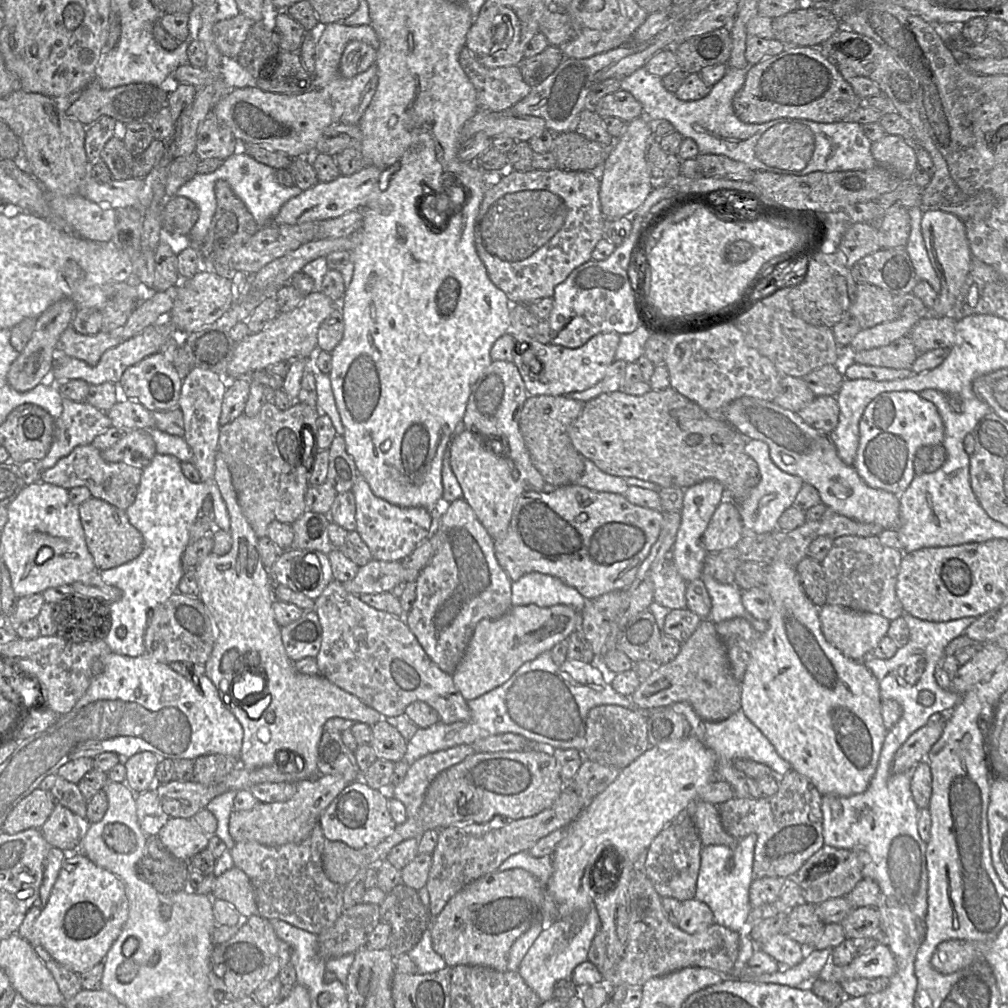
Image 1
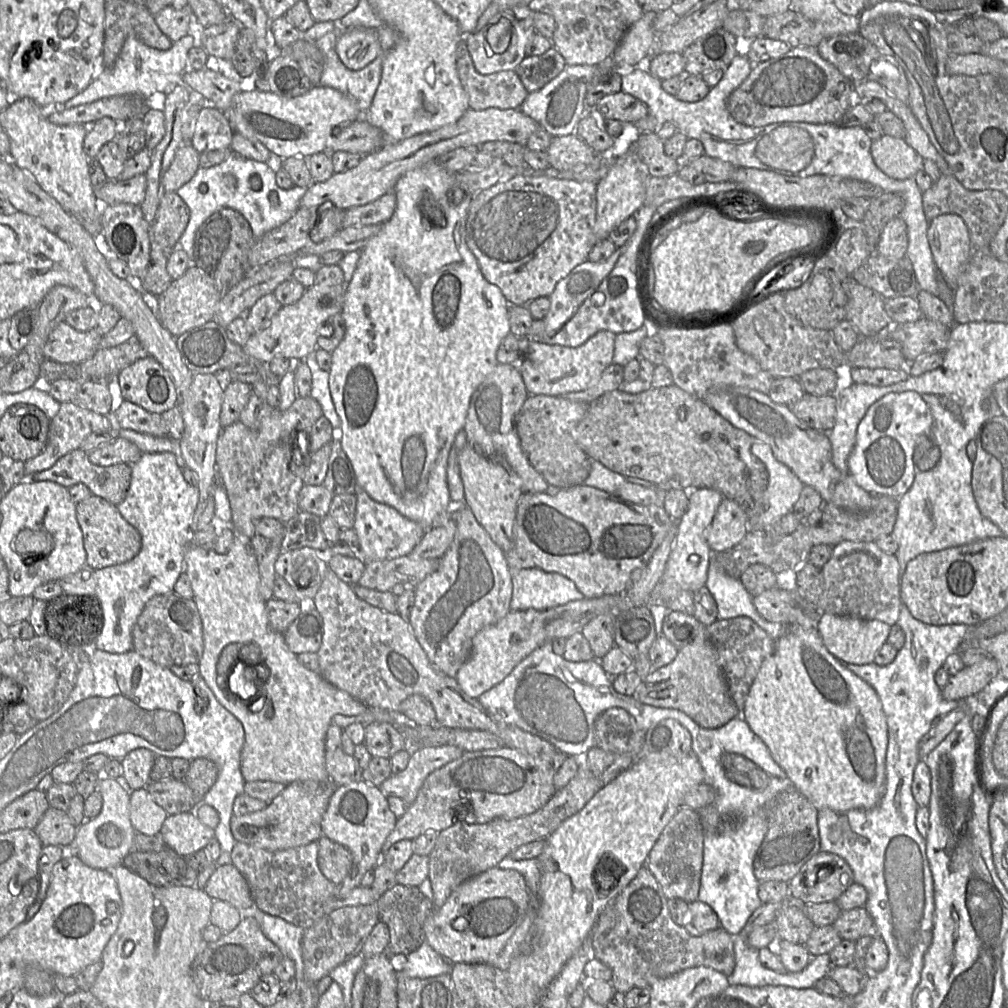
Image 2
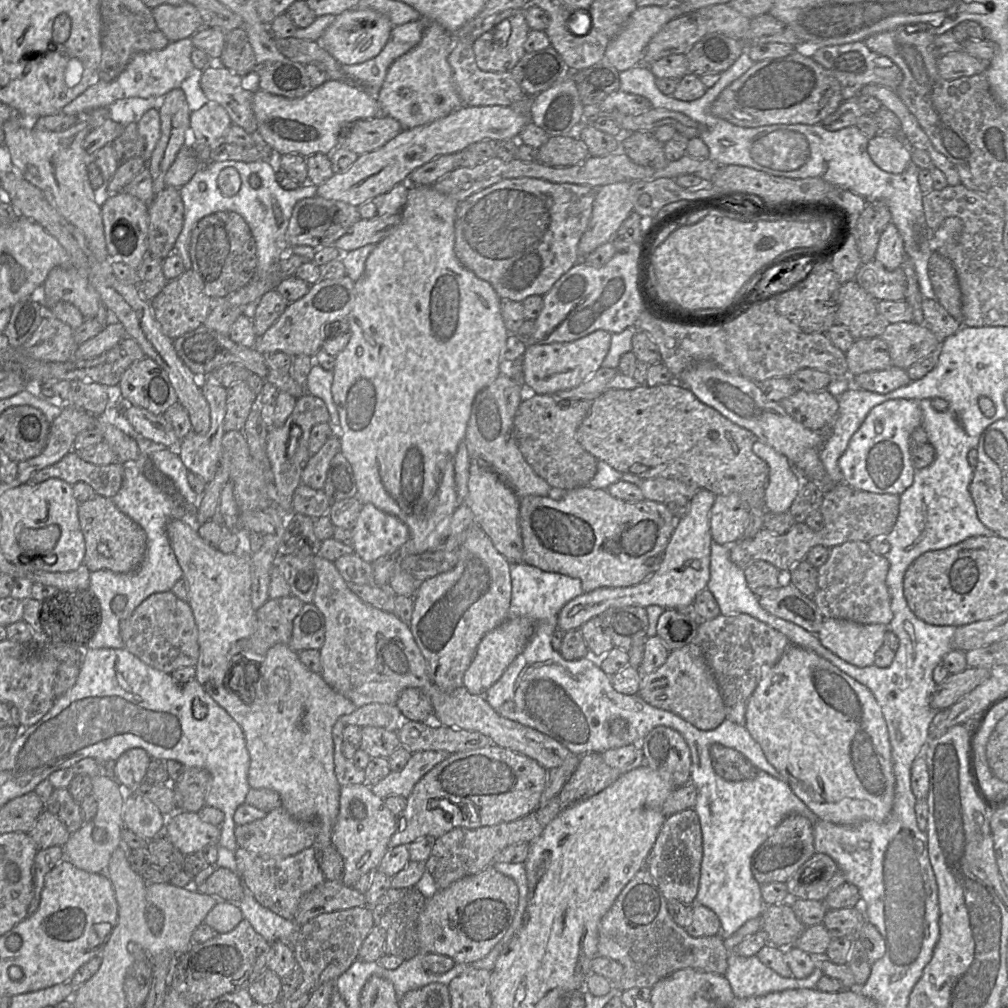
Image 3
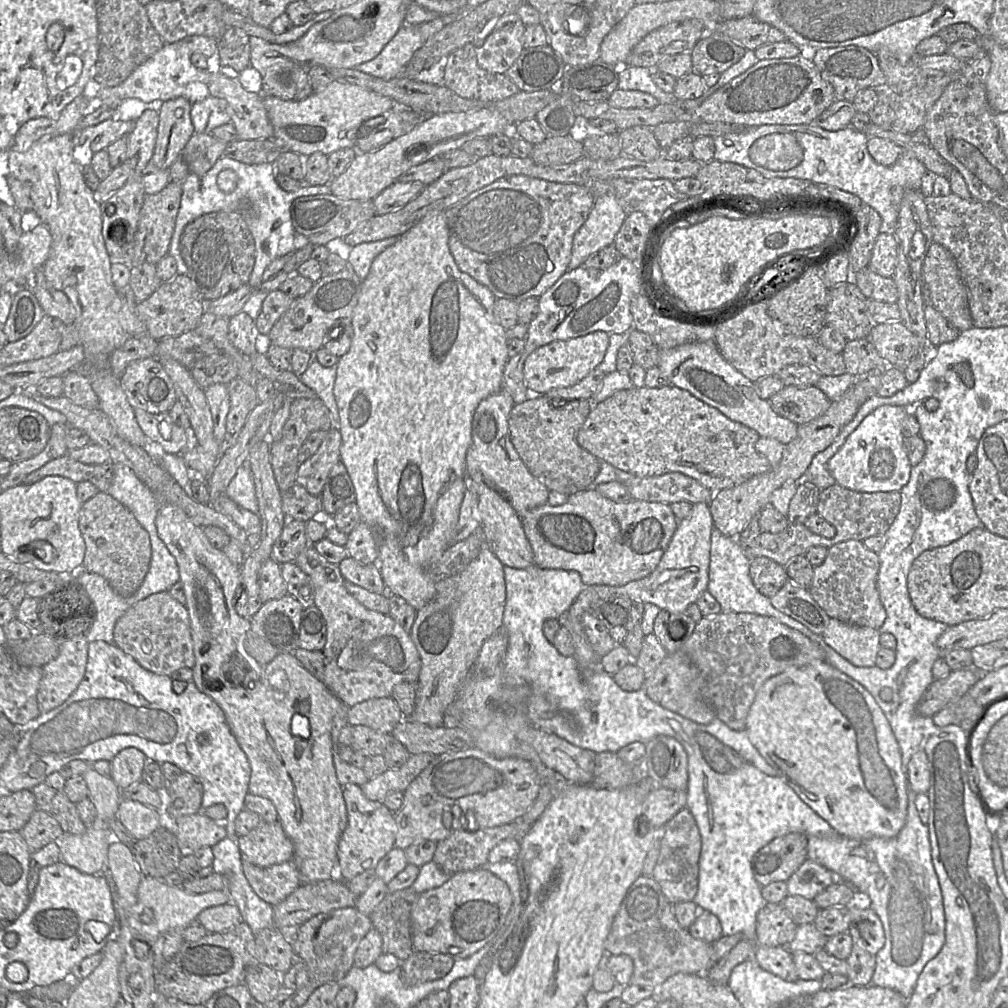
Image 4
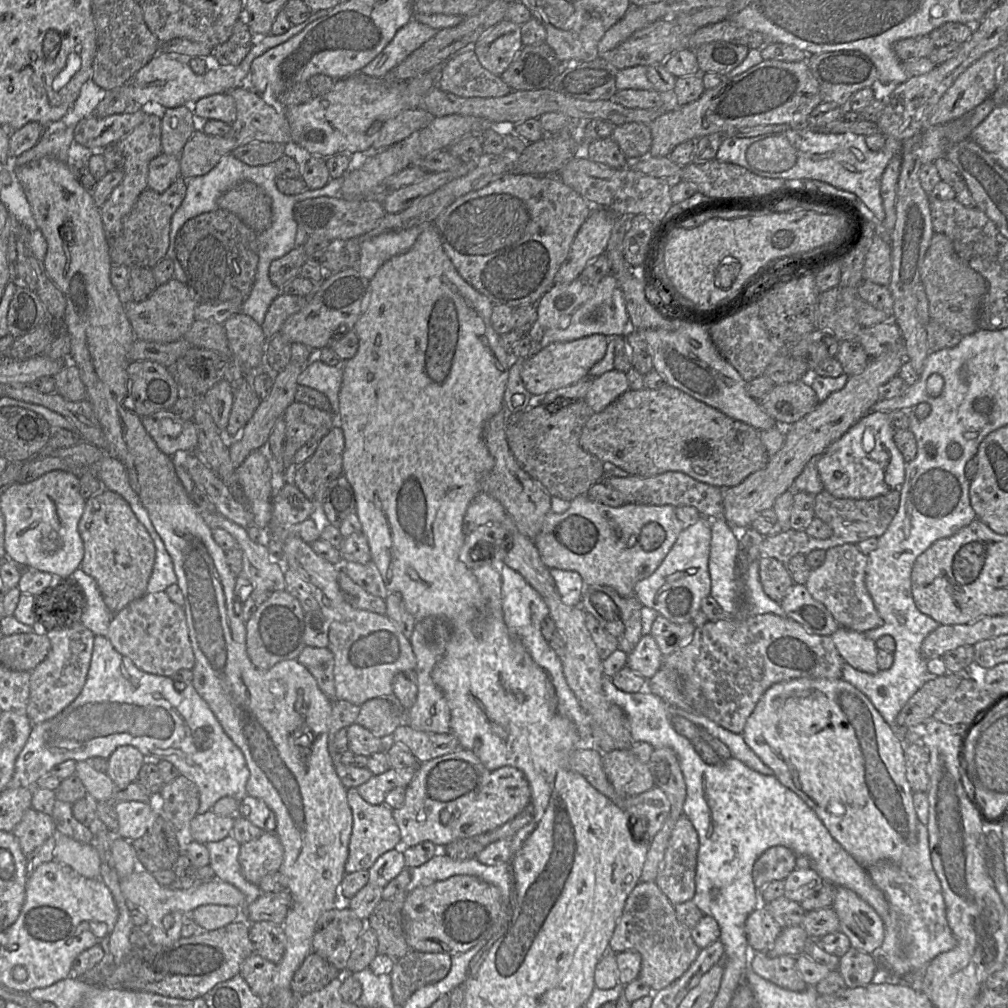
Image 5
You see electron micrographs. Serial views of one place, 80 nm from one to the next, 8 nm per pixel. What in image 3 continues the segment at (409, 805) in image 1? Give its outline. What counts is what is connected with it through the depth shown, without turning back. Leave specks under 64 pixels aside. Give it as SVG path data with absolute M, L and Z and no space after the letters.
M446 751L412 753L410 760L401 771L391 771L384 779L369 786L381 799L386 799L388 796L407 798L420 779L449 755L450 753Z

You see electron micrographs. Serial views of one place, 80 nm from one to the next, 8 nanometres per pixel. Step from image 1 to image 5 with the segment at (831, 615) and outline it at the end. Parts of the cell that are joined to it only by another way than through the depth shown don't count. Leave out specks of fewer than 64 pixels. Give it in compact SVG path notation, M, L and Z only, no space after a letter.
M839 627L830 637L841 657L851 667L868 674L880 670L877 665L876 642L864 633Z

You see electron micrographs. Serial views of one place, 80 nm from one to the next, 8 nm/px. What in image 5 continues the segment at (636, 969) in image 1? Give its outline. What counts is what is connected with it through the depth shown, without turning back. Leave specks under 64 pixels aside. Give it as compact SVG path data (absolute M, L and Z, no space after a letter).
M639 882L626 899L622 915L609 942L609 951L637 951L642 958L638 979L658 992L680 978L700 952L691 930L676 918L675 908L654 882Z

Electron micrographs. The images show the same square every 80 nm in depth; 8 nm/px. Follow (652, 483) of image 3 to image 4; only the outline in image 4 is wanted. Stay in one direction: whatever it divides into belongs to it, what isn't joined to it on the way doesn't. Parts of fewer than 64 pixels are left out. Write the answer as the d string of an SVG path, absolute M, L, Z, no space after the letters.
M680 472L632 477L623 483L633 500L672 504L678 501L710 503L714 493Z

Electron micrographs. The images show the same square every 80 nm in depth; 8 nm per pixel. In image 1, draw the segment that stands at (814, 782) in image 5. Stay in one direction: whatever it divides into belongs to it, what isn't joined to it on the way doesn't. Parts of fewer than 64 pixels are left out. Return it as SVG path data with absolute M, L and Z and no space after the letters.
M774 561L771 564L764 566L766 577L764 589L772 600L773 611L767 621L768 627L766 631L759 636L751 651L751 657L741 682L741 710L769 740L777 754L791 765L792 770L807 777L821 796L832 794L839 797L850 797L856 794L861 794L867 790L875 775L887 733L881 715L879 683L876 677L863 663L863 660L853 660L848 658L825 639L821 629L819 607L813 604L805 594L796 567L789 565L784 561Z

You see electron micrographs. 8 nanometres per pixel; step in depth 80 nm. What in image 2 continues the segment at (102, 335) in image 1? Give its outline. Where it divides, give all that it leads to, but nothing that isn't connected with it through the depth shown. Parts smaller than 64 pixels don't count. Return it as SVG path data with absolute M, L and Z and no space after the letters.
M62 321L50 332L43 354L46 359L59 363L80 364L96 353L101 337L91 329L77 331Z

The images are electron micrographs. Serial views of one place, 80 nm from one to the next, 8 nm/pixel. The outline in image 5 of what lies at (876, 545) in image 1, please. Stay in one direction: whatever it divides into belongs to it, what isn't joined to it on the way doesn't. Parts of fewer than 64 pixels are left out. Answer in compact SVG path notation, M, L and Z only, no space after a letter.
M857 545L835 546L826 550L824 562L812 569L804 584L812 597L826 606L840 627L861 633L884 624L866 587L867 563L868 555L863 554Z

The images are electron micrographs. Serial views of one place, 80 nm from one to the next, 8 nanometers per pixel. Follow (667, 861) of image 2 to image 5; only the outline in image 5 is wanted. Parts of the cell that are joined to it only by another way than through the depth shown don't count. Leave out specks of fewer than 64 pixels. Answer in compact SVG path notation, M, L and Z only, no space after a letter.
M682 814L671 832L655 879L673 906L692 900L695 895L698 848L698 834L691 821Z

